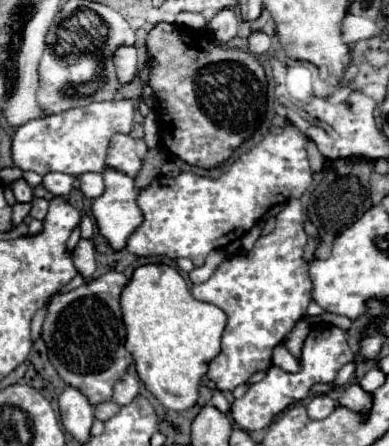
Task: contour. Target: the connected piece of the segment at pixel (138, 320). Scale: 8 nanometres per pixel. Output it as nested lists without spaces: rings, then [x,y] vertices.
[[[168,264],[138,266],[120,294],[126,326],[126,350],[132,354],[140,380],[168,408],[186,410],[196,404],[208,362],[220,352],[226,314],[190,294],[186,280]]]

